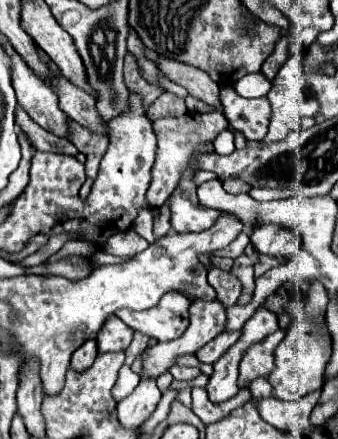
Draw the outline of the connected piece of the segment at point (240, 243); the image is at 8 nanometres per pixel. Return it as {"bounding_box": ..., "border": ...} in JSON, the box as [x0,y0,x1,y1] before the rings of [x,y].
{"bounding_box":[214,233,248,259],"border":[[[240,233],[226,249],[222,249],[222,251],[216,251],[214,255],[218,255],[218,257],[230,257],[230,259],[236,259],[238,255],[242,255],[242,251],[246,249],[246,245],[248,245],[248,233]]]}

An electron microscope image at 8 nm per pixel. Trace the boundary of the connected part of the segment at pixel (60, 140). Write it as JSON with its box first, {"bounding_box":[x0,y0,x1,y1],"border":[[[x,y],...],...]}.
{"bounding_box":[16,107,78,155],"border":[[[22,107],[16,109],[16,123],[36,151],[52,151],[52,153],[66,153],[66,155],[76,155],[78,153],[66,137],[58,137],[58,135],[42,129],[40,125],[36,125],[24,113]]]}

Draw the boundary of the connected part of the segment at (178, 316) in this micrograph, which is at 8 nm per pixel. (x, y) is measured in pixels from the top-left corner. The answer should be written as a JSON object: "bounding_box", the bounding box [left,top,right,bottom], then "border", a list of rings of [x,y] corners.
{"bounding_box":[118,291,190,341],"border":[[[170,291],[160,299],[160,303],[148,311],[118,311],[126,325],[134,331],[148,335],[154,341],[172,341],[184,333],[188,327],[188,307],[190,299],[186,299],[178,291]]]}

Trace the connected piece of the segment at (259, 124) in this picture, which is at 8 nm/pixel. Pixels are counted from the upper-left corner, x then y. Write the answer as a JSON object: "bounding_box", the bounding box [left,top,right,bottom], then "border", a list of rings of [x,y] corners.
{"bounding_box":[220,87,270,141],"border":[[[220,87],[220,103],[230,127],[244,133],[248,141],[262,141],[268,133],[270,103],[266,97],[244,99],[234,87]]]}

